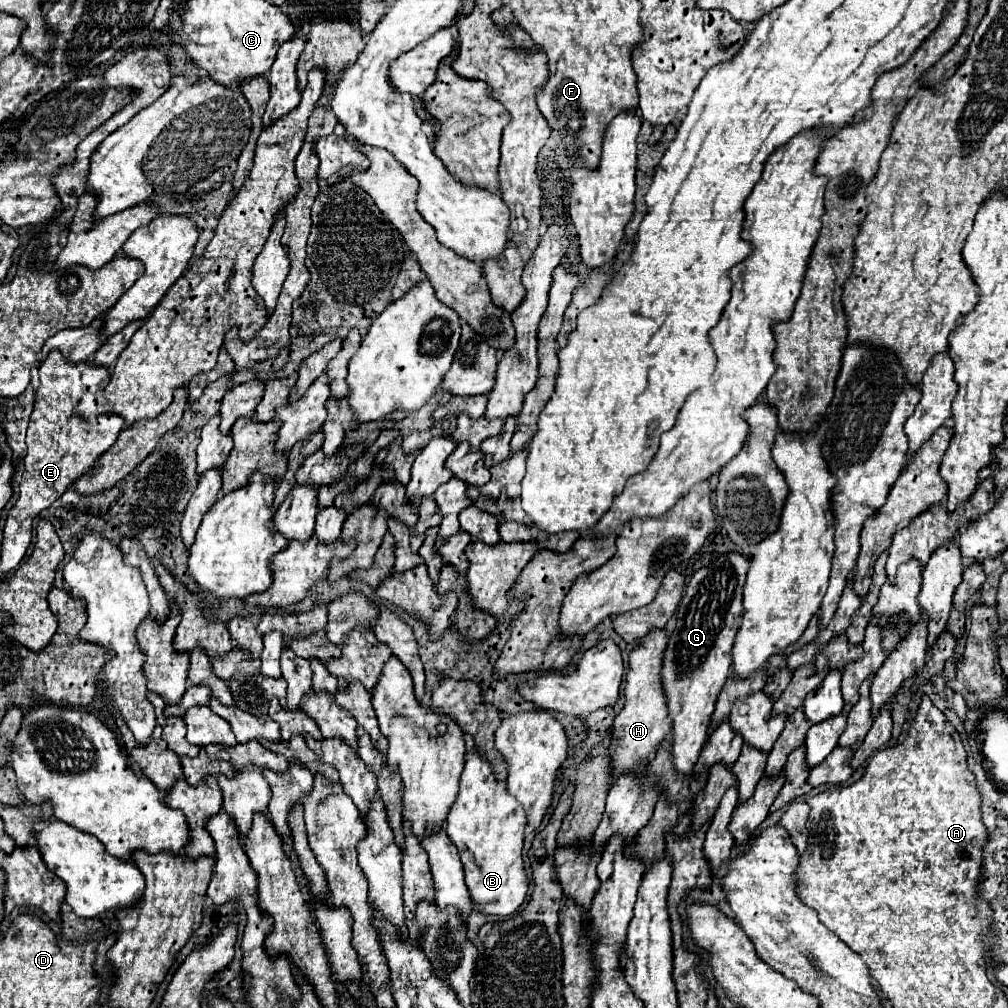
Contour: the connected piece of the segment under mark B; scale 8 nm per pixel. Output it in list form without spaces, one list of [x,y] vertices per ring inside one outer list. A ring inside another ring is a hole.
[[[477,751],[467,753],[465,769],[461,773],[461,789],[451,807],[445,831],[457,845],[469,895],[479,913],[513,915],[525,901],[529,881],[523,867],[523,833],[527,827],[525,811],[513,795],[507,793],[505,783],[497,781],[491,765]]]

